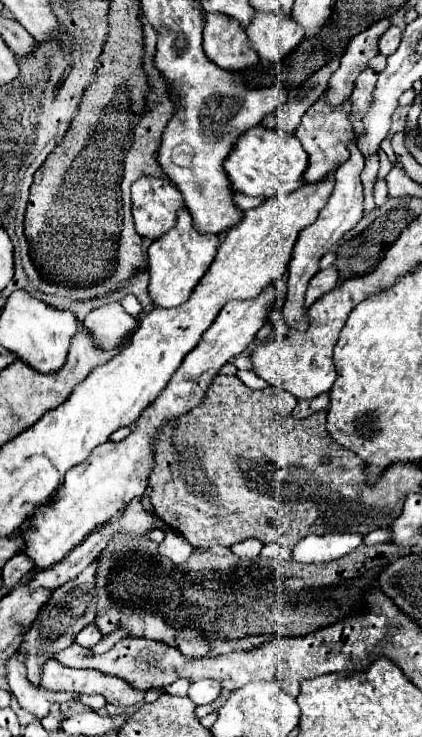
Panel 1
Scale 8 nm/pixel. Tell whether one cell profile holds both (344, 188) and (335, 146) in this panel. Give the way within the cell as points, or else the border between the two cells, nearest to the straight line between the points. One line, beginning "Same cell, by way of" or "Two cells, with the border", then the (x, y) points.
Two cells, with the border (334, 172), (339, 165), (342, 165), (349, 158), (350, 153), (347, 149), (347, 143), (354, 140)

